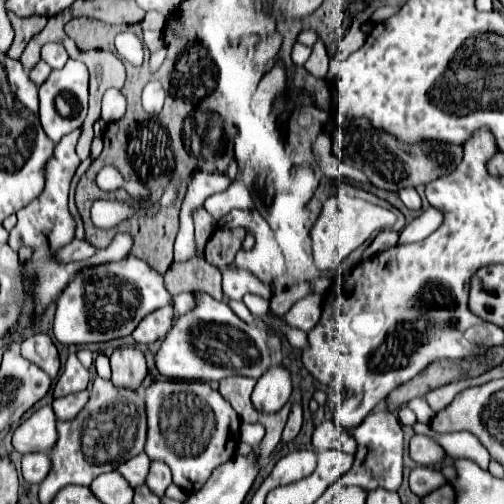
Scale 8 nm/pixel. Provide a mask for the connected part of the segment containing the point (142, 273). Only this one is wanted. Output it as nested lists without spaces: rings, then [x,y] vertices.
[[[128,254],[118,262],[82,268],[58,298],[54,336],[62,344],[92,344],[132,334],[138,322],[162,308],[170,306],[172,294],[164,286],[164,276],[144,260]]]

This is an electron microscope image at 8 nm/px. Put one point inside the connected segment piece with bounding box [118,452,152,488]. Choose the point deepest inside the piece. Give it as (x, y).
(135, 471)

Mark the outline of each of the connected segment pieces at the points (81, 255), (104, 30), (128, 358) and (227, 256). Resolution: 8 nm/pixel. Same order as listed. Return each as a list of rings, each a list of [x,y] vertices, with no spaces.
[[[72,240],[64,248],[56,250],[54,258],[58,262],[84,262],[84,260],[92,258],[94,252],[96,252],[94,246],[90,246],[86,240]]]
[[[74,18],[66,24],[64,30],[78,44],[80,50],[114,48],[114,36],[120,32],[118,26],[96,22],[90,18]]]
[[[134,346],[114,350],[110,356],[110,364],[112,364],[112,382],[116,386],[138,388],[148,372],[144,354]]]
[[[218,228],[206,244],[206,260],[216,268],[226,268],[234,262],[236,252],[242,248],[242,240],[246,236],[244,228],[222,230]]]

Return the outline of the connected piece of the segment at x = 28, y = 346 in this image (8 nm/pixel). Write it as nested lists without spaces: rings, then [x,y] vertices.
[[[32,334],[20,344],[20,352],[26,360],[36,364],[40,370],[44,370],[50,378],[56,378],[60,370],[60,360],[58,360],[58,350],[52,344],[50,336],[46,334]]]

